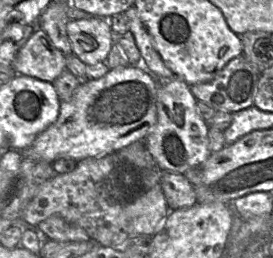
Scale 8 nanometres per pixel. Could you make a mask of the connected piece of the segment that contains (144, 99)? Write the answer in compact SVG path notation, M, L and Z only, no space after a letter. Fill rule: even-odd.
M144 65L126 66L110 69L98 79L81 80L68 101L60 102L58 118L42 131L32 145L22 152L23 157L43 160L52 163L58 158L71 158L80 161L88 157L104 157L117 152L133 142L144 141L157 121L158 78L149 72Z

